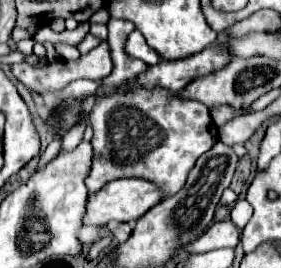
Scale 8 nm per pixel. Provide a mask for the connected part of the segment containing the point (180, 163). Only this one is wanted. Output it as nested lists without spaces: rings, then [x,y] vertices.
[[[109,19],[109,45],[113,53],[113,71],[103,79],[95,95],[95,105],[89,117],[93,125],[93,167],[85,185],[89,191],[99,191],[105,183],[121,177],[141,177],[155,183],[167,199],[185,185],[185,179],[195,161],[209,151],[217,141],[217,127],[211,123],[209,109],[191,99],[181,99],[165,87],[137,87],[131,81],[147,71],[147,63],[123,55],[123,39],[133,31],[133,23],[125,19]]]

